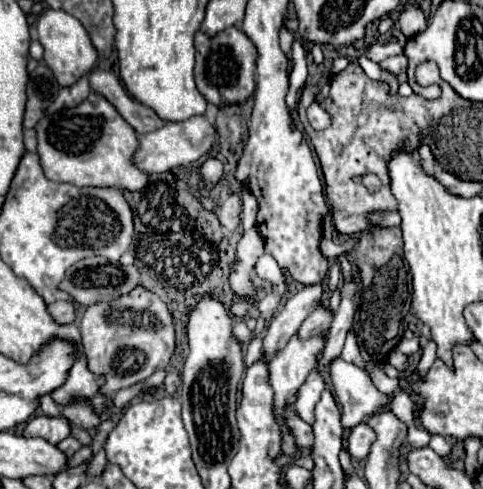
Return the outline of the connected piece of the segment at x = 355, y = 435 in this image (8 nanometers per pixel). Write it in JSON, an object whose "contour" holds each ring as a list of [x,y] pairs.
{"contour":[[[359,423],[349,431],[347,451],[351,453],[353,459],[365,459],[369,455],[369,447],[371,447],[373,439],[375,439],[373,431],[365,423]]]}

